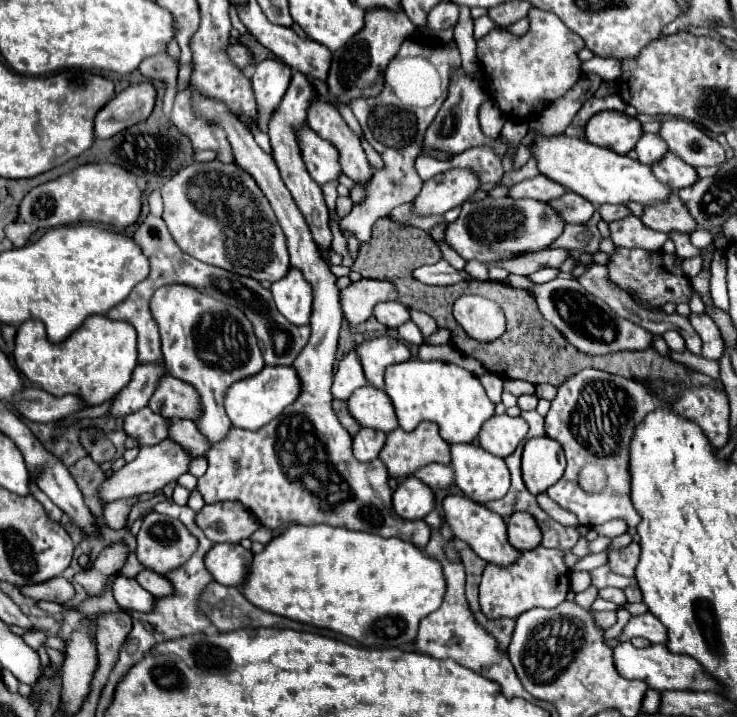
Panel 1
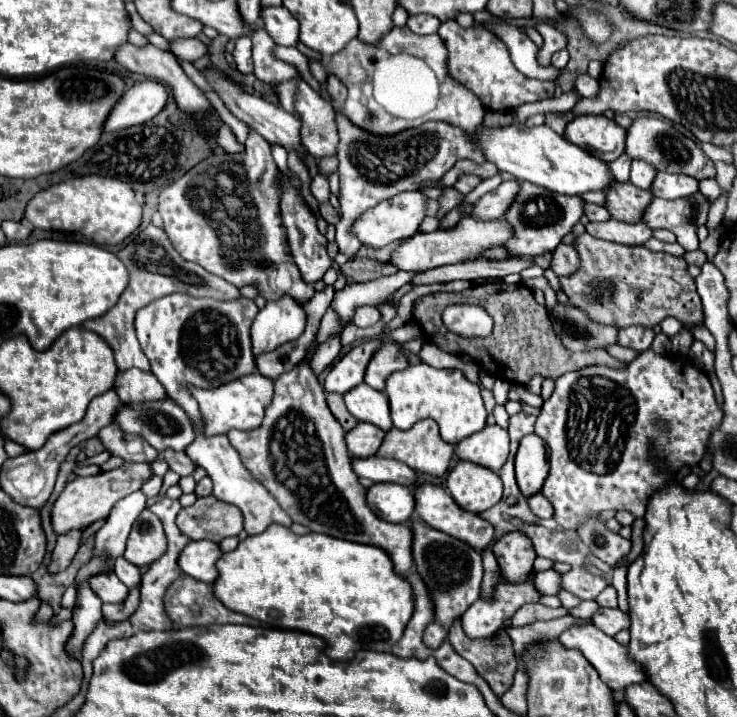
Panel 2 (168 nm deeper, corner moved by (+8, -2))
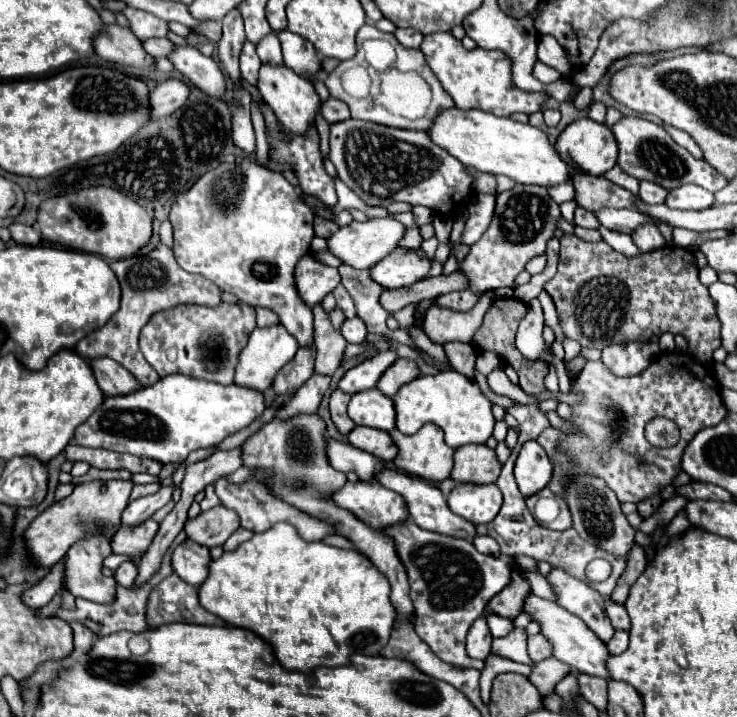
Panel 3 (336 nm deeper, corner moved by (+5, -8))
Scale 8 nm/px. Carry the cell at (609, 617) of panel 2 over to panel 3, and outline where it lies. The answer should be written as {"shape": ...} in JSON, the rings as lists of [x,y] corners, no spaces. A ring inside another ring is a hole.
{"shape":[[[557,568],[551,570],[547,580],[555,586],[559,594],[559,600],[557,600],[559,606],[575,614],[577,618],[581,618],[603,642],[611,640],[611,636],[615,634],[615,628],[611,620],[607,620],[605,600],[599,596],[599,592],[595,592],[583,580],[571,578],[567,572]]]}

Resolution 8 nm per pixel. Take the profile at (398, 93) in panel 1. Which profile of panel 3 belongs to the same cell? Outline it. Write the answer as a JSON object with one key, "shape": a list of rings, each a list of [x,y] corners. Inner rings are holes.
{"shape":[[[369,24],[357,32],[356,46],[355,56],[347,62],[341,62],[325,80],[331,96],[347,102],[351,118],[391,128],[427,131],[439,112],[455,108],[455,102],[431,72],[419,48],[403,48],[393,34],[381,32]],[[374,51],[382,55],[382,62],[369,62],[368,55]]]}

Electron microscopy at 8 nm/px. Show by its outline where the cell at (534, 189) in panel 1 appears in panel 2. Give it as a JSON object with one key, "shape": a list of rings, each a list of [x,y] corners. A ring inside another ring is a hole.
{"shape":[[[514,180],[502,182],[496,190],[488,192],[476,200],[470,216],[474,220],[496,220],[496,218],[500,218],[504,214],[504,210],[508,210],[508,206],[512,204],[512,196],[516,198],[516,190],[518,190],[518,184]]]}

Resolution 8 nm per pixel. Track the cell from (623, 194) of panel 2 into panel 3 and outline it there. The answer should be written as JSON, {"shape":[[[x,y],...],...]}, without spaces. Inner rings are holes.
{"shape":[[[575,172],[571,182],[577,192],[577,204],[589,212],[599,212],[601,208],[635,208],[637,196],[607,180],[605,176]]]}

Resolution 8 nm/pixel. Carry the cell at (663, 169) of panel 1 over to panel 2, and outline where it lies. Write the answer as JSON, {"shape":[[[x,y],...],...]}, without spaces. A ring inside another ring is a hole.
{"shape":[[[656,174],[654,184],[652,184],[652,194],[664,200],[676,200],[676,198],[686,198],[698,192],[698,182],[696,178],[680,176],[680,174]]]}

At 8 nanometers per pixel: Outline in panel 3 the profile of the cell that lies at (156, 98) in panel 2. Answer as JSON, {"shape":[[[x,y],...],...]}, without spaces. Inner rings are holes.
{"shape":[[[167,80],[157,84],[149,96],[151,120],[157,120],[157,116],[171,116],[185,104],[187,96],[189,96],[189,86],[181,80]]]}

